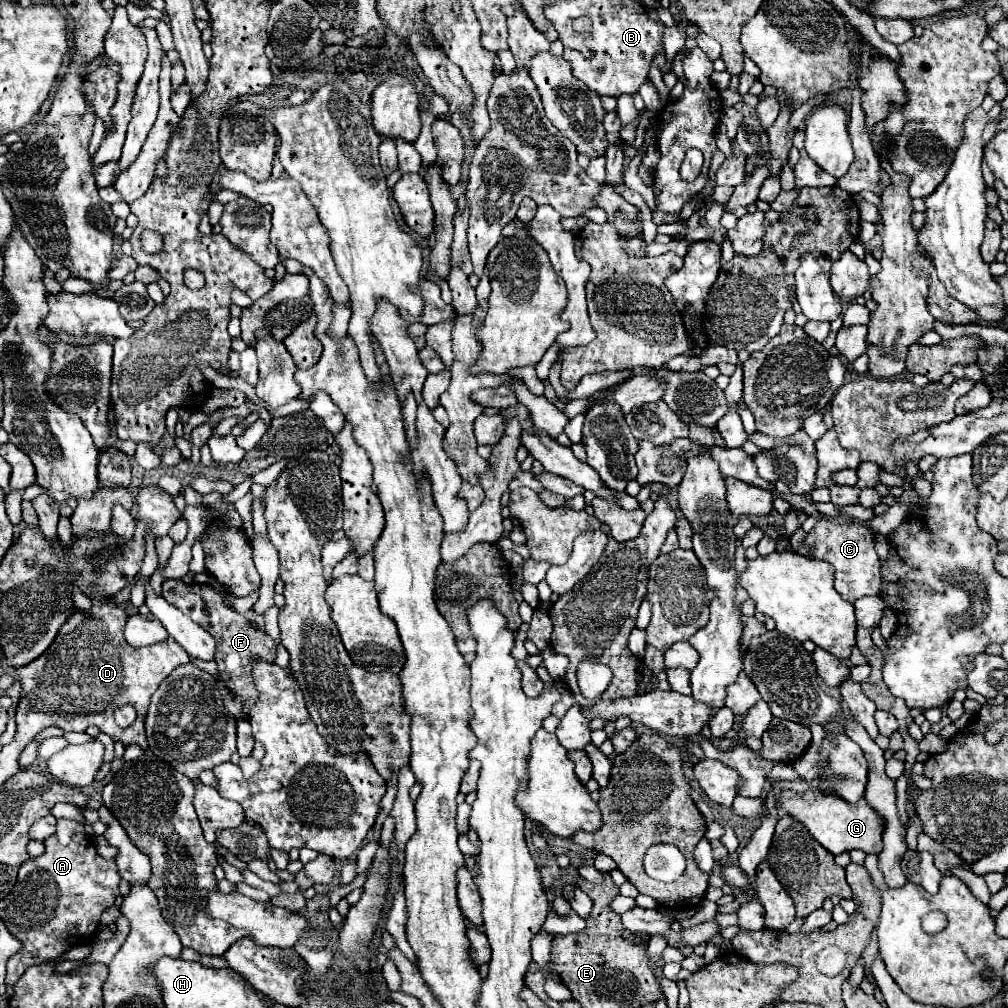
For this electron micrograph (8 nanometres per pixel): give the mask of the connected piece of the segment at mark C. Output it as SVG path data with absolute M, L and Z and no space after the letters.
M822 517L816 527L806 535L804 543L800 545L798 553L826 561L834 567L834 589L842 595L844 601L854 603L864 595L880 595L882 591L882 565L874 551L874 533L868 525L860 523L836 523Z

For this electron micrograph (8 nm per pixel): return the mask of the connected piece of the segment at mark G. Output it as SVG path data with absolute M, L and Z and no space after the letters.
M810 789L802 795L794 793L794 791L782 791L778 795L776 805L786 815L790 815L798 823L802 823L810 831L810 835L832 855L840 855L840 853L852 851L852 849L860 849L864 853L880 853L880 849L882 849L880 817L876 817L876 813L872 813L872 809L868 809L868 805L864 805L864 799L860 801L860 805L844 805L844 801L840 801L840 797L820 797L820 793Z

